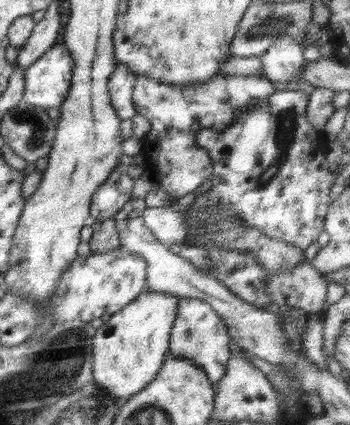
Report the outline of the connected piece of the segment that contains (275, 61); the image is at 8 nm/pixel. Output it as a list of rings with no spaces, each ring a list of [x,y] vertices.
[[[283,35],[279,37],[265,53],[261,55],[264,74],[271,81],[289,83],[299,82],[301,71],[305,67],[305,57],[299,42],[293,41],[293,37]]]

